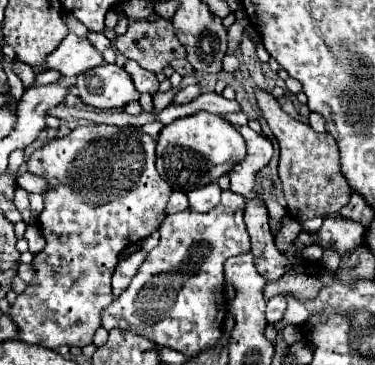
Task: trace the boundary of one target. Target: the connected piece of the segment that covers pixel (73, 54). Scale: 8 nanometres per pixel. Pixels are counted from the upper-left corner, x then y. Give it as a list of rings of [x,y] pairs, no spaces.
[[[68,33],[54,53],[46,59],[46,69],[58,69],[64,77],[76,77],[92,67],[102,65],[104,59],[87,37]]]

